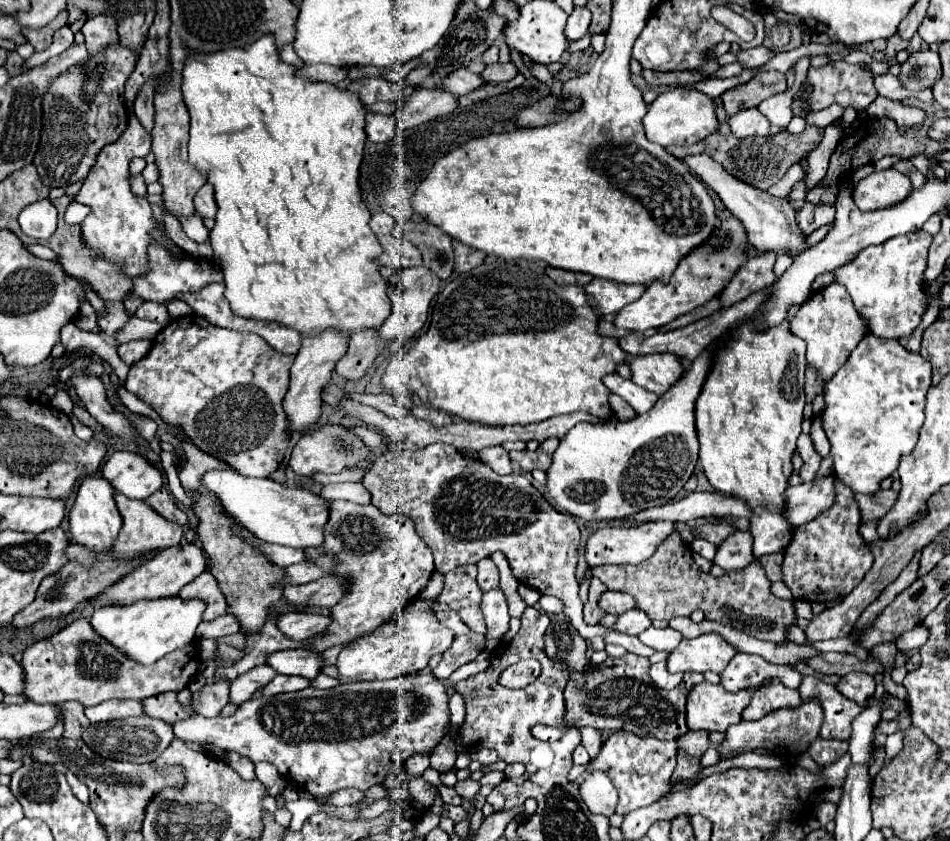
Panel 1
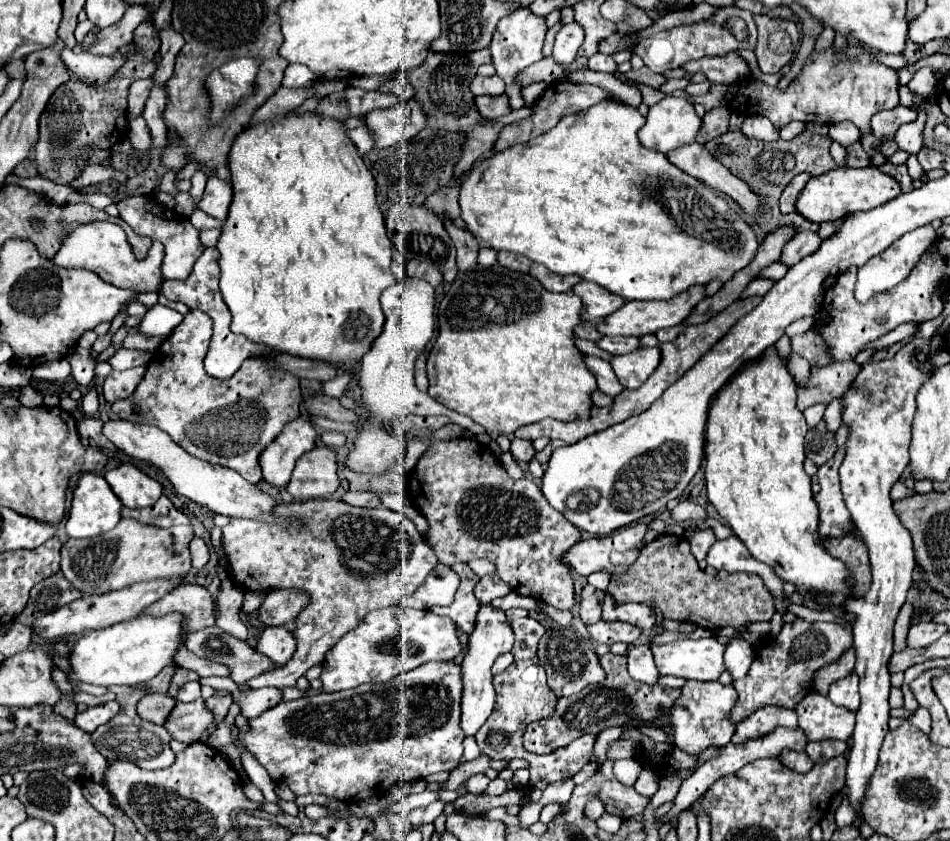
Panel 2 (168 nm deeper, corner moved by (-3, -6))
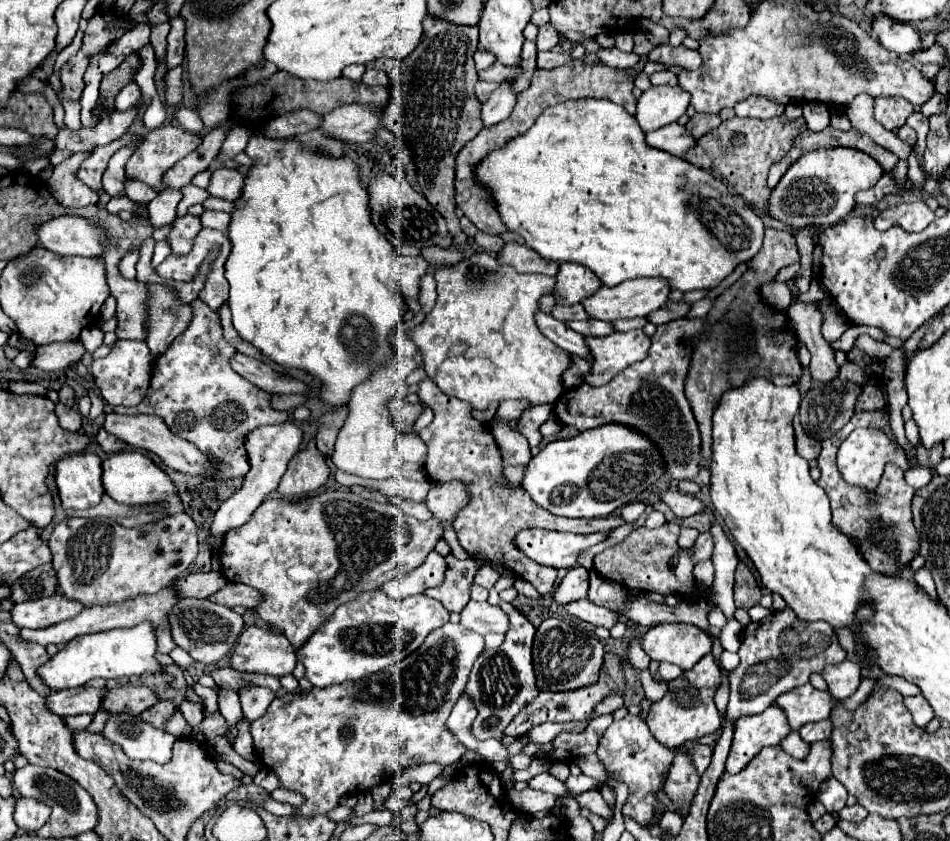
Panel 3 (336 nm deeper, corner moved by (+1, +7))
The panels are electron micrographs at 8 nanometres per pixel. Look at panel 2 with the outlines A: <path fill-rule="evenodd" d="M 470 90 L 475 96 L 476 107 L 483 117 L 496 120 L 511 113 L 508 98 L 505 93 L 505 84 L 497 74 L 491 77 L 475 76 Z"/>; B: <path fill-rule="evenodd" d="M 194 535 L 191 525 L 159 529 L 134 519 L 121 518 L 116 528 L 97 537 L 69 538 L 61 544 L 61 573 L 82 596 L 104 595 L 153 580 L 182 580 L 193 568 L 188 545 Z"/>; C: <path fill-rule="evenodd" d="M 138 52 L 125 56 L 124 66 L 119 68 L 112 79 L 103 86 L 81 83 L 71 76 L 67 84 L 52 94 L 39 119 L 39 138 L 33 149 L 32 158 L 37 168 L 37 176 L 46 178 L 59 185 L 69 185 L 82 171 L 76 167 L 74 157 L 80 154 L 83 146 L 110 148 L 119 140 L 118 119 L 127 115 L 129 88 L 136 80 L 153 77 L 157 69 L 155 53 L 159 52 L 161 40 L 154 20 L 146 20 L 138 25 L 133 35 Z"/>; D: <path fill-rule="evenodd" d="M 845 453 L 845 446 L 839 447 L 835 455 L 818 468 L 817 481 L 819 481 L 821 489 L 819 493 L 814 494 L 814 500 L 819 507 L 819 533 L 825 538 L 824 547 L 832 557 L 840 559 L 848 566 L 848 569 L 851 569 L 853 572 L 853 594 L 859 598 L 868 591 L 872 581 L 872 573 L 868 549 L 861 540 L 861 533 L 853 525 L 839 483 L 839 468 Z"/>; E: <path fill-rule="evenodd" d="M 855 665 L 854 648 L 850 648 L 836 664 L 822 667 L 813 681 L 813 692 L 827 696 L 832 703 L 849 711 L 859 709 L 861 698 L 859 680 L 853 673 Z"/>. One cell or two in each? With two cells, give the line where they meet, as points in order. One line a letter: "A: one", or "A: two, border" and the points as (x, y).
A: two, border (503, 95), (484, 94), (475, 96)
B: one
C: one
D: two, border (825, 538), (839, 538), (846, 534), (860, 538)
E: two, border (852, 672), (838, 678), (828, 688), (827, 695)

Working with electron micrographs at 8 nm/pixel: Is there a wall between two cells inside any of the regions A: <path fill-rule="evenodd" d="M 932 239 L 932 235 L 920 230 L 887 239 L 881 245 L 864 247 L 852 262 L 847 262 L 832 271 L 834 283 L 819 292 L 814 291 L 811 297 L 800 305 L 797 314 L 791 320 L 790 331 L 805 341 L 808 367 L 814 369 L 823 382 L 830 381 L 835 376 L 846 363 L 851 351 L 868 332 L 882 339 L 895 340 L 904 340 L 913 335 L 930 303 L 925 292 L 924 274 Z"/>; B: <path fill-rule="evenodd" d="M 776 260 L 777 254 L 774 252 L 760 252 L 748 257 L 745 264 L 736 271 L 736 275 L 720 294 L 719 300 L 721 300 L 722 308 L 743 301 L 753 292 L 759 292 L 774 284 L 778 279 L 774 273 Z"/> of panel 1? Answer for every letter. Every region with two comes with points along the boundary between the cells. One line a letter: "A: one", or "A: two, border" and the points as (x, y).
A: two, border (834, 282), (841, 284), (845, 288), (854, 308), (866, 322), (868, 331)
B: one

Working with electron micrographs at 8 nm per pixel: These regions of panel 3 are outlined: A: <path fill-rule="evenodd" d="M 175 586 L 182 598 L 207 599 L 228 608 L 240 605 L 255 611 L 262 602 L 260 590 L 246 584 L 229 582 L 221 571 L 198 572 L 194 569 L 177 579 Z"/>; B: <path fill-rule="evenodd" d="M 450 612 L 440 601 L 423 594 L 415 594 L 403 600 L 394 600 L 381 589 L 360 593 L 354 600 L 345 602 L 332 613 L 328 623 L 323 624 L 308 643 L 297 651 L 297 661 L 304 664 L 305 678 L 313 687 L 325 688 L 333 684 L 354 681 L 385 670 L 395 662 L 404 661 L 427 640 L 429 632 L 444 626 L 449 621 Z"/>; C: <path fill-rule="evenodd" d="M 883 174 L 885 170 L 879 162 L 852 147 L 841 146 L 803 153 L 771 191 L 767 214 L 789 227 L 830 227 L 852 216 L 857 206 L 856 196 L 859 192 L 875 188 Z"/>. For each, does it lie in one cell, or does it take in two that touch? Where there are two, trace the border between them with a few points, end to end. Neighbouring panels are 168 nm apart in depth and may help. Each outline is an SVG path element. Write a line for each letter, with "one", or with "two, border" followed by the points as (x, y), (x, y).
A: two, border (228, 582), (212, 593), (207, 599)
B: one
C: one

